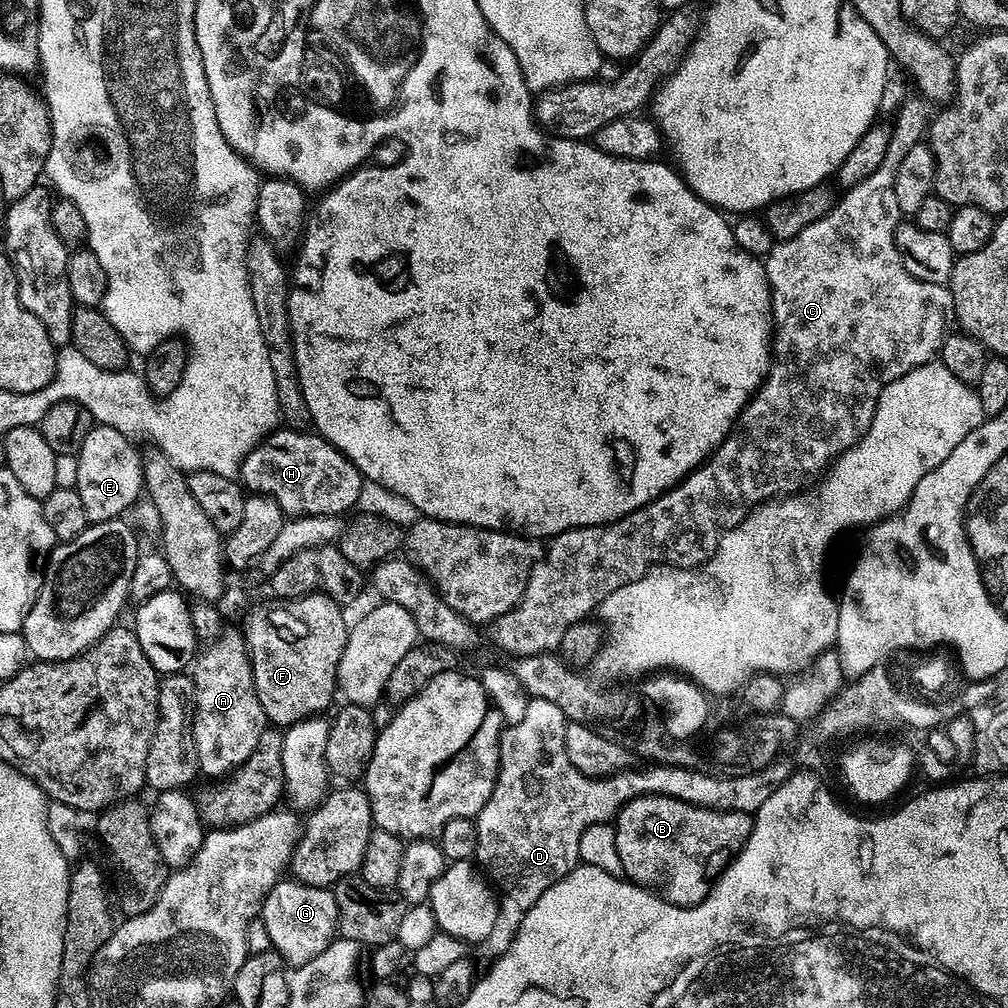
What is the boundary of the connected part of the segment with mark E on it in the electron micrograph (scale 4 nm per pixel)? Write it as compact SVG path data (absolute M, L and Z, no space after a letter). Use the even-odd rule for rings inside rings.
M96 424L90 434L86 434L86 442L82 442L76 453L78 478L75 489L91 523L100 524L104 520L123 517L124 511L142 496L144 460L136 453L136 448L133 441L105 424Z

